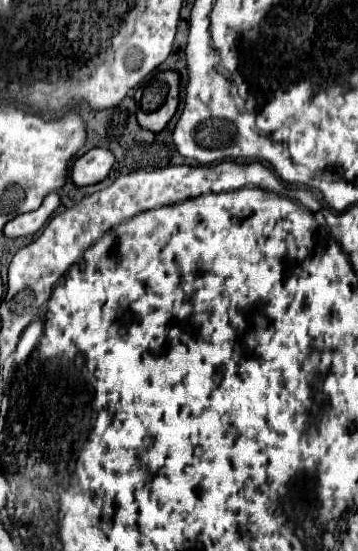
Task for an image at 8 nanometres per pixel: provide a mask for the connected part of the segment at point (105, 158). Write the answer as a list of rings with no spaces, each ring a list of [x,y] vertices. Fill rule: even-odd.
[[[93,148],[75,162],[73,172],[71,172],[71,180],[77,186],[97,184],[109,174],[113,162],[115,162],[115,156],[109,148]]]

